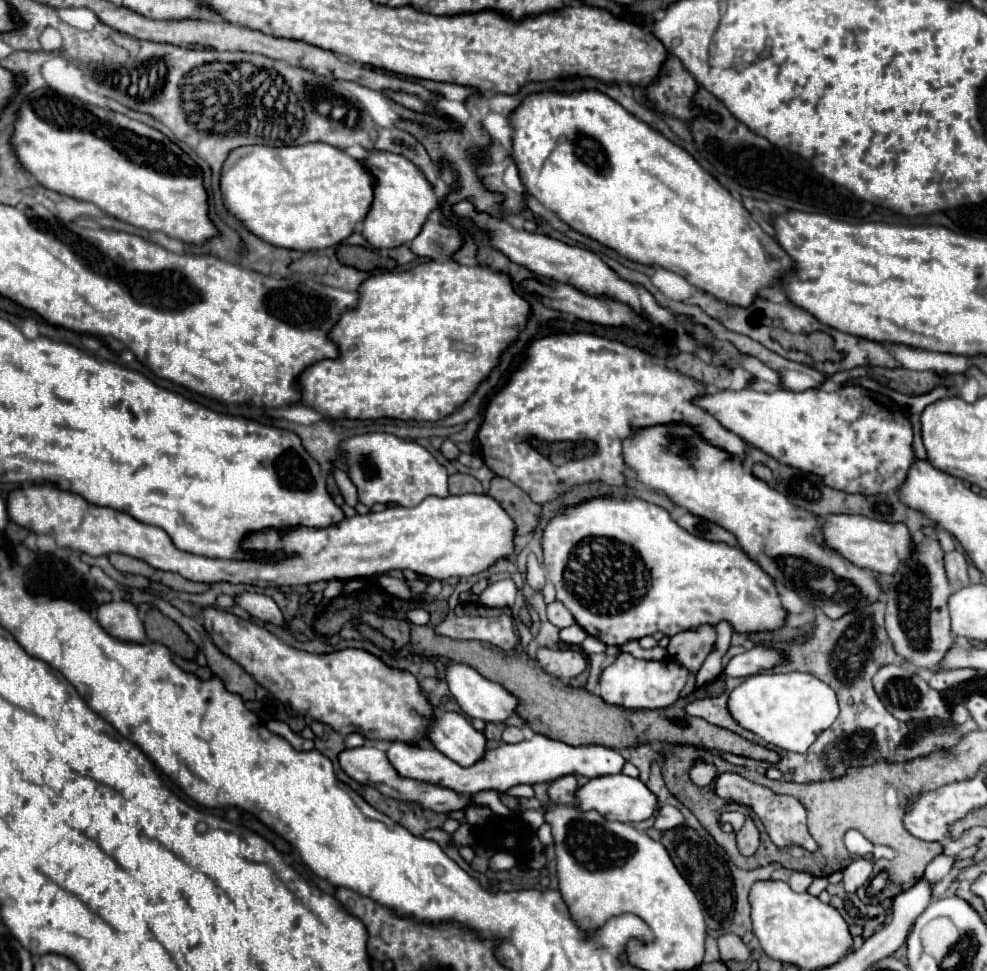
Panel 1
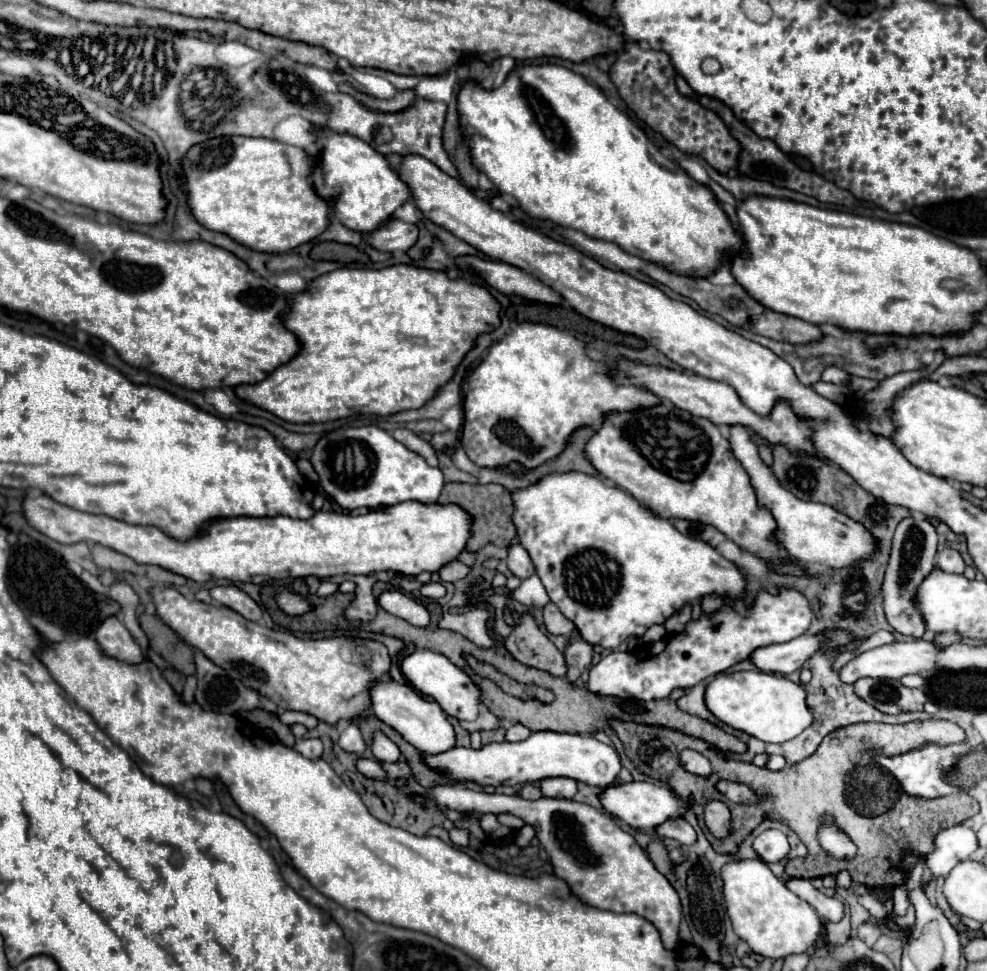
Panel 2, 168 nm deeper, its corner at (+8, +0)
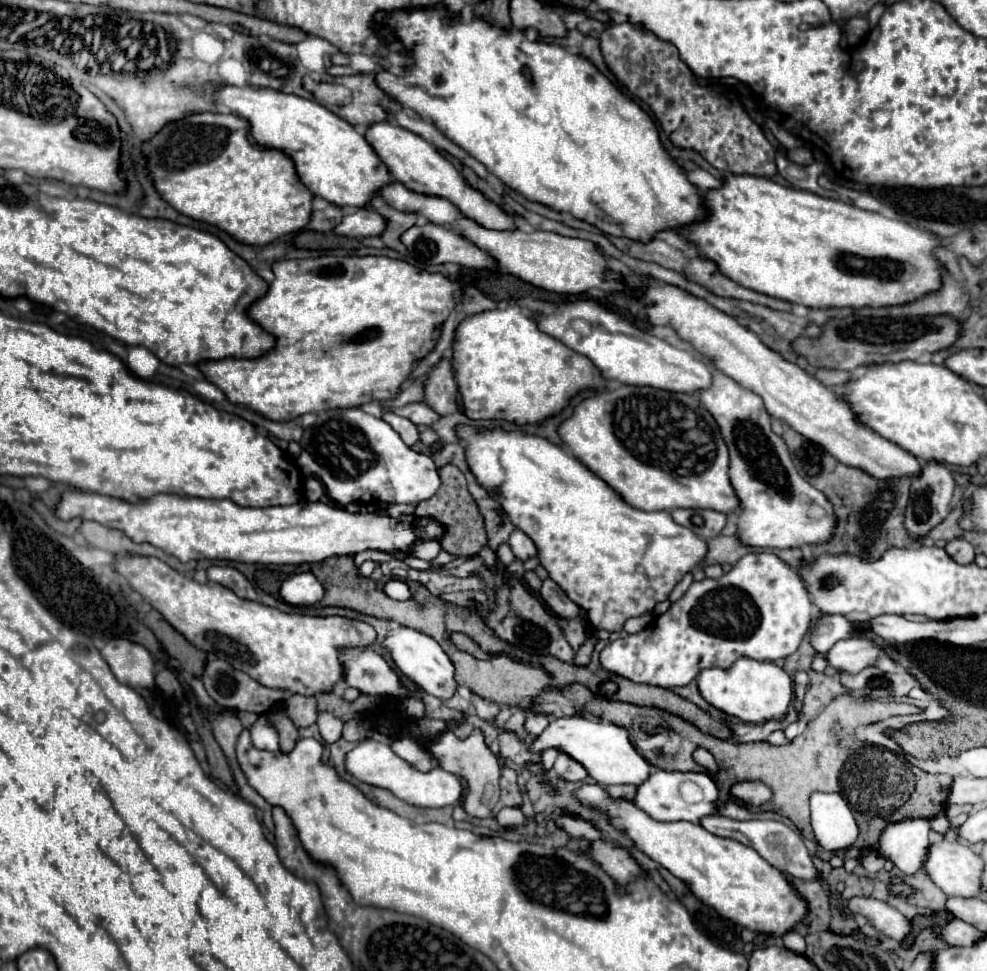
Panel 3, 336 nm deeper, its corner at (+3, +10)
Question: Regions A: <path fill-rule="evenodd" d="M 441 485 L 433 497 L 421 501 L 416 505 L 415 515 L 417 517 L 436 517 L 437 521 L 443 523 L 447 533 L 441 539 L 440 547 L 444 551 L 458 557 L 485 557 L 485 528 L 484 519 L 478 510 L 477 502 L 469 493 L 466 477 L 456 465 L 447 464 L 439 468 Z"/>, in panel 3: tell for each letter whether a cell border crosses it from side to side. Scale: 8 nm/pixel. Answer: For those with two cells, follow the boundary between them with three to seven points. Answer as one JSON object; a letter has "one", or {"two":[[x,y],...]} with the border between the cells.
{"A":"one"}

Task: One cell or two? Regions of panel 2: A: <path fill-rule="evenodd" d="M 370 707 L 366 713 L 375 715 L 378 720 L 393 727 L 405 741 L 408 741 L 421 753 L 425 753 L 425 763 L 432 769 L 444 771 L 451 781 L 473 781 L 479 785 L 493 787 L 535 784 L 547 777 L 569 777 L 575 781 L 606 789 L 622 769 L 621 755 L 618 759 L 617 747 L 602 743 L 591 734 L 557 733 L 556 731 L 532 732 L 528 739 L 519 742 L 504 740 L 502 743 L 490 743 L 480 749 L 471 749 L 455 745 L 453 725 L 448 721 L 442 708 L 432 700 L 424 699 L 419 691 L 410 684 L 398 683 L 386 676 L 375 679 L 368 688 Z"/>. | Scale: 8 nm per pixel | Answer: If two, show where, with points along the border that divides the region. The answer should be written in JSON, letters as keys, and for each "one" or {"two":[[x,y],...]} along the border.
{"A":{"two":[[454,747],[444,752],[425,755]]}}

